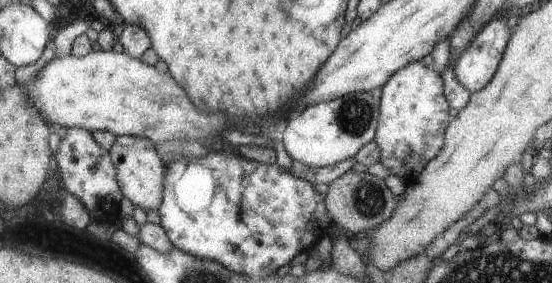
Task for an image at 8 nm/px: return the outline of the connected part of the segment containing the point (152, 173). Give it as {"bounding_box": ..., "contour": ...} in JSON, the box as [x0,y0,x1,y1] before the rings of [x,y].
{"bounding_box":[108,135,165,211],"contour":[[[118,135],[113,140],[108,150],[113,162],[116,180],[121,193],[134,207],[142,208],[144,211],[156,210],[163,197],[163,176],[165,168],[160,160],[153,142],[147,138]]]}

